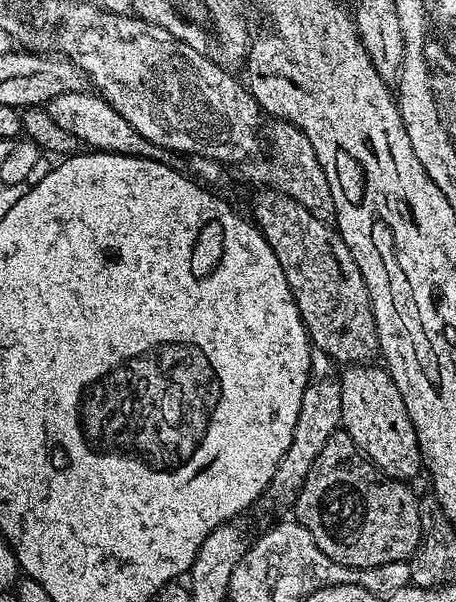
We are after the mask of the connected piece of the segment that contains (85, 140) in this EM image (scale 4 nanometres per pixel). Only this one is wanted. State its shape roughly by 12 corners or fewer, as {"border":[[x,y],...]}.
{"border":[[63,93],[50,119],[92,150],[166,162],[98,94]]}

